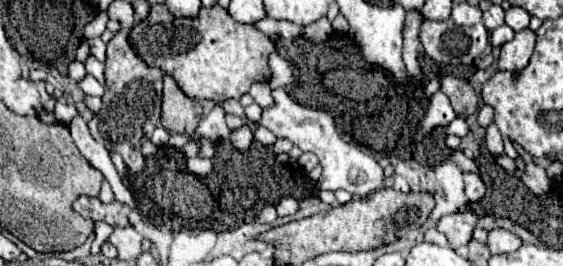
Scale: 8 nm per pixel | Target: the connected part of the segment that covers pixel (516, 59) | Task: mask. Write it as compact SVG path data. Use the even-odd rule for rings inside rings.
M525 28L515 34L511 42L501 46L499 54L499 70L521 70L527 66L535 46L535 32Z

